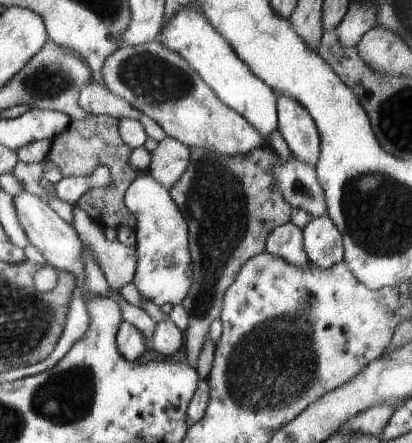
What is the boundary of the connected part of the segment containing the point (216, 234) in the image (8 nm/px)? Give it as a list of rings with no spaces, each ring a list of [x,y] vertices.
[[[262,146],[256,152],[230,156],[192,147],[184,174],[169,188],[189,234],[192,285],[181,303],[189,316],[183,348],[193,369],[212,322],[221,316],[226,289],[250,258],[264,252],[271,230],[291,222],[292,206],[286,202],[273,175],[277,162],[273,152],[270,147]]]

